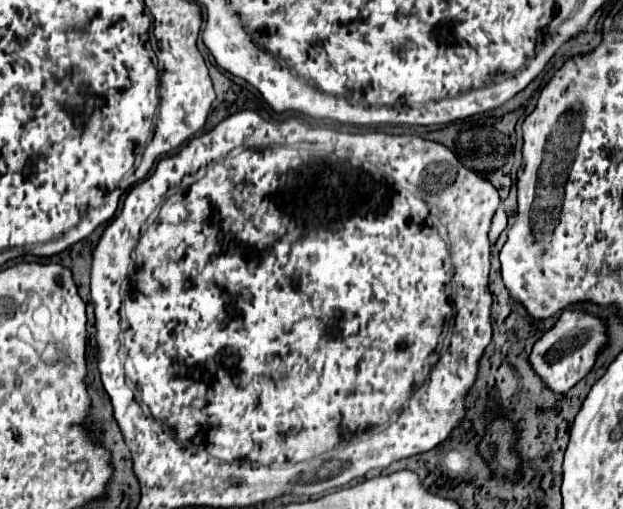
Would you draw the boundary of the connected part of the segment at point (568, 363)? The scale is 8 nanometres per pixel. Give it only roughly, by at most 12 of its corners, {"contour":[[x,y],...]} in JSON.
{"contour":[[565,310],[533,346],[529,364],[569,392],[607,344],[591,314]]}

